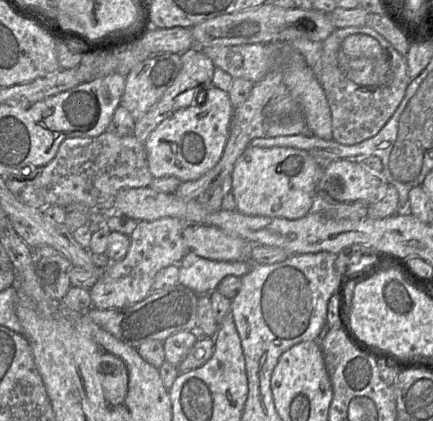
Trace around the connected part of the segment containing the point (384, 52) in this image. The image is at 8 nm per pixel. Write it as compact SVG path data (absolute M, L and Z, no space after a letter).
M368 26L362 27L345 27L336 28L323 42L322 42L322 70L320 76L320 84L325 92L332 116L332 132L333 139L343 145L353 145L360 143L366 139L375 136L383 126L391 118L402 99L404 98L406 89L410 83L408 75L408 66L406 63L406 56L401 55L382 35L377 33L374 29Z

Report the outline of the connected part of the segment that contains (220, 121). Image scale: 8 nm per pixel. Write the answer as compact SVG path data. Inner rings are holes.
M216 87L201 88L196 102L200 105L180 109L161 122L144 142L149 170L154 178L175 176L182 183L197 180L221 159L235 109L229 94Z

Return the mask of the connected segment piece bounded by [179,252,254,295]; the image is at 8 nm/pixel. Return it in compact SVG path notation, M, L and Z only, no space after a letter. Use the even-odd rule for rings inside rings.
M188 252L179 265L179 283L198 295L210 294L228 275L243 277L253 269L250 261L215 261Z

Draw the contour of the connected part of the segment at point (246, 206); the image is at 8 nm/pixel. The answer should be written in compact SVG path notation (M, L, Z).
M248 146L237 159L232 172L232 193L236 209L249 216L296 220L310 213L322 169L314 156L297 148Z

